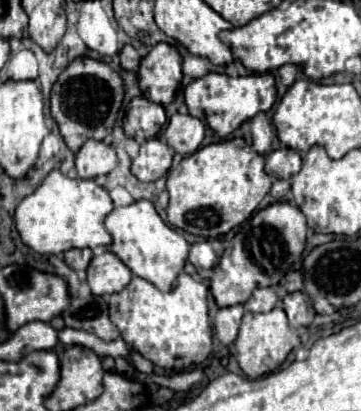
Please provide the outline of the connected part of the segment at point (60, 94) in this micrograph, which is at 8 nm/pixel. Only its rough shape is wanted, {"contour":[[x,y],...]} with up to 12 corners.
{"contour":[[79,57],[51,89],[51,115],[71,151],[109,133],[123,79]]}

